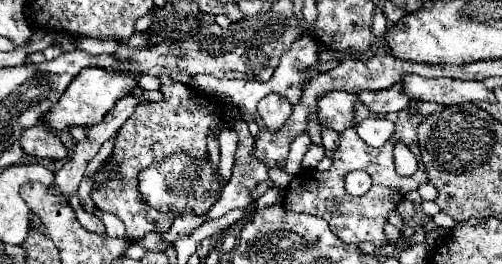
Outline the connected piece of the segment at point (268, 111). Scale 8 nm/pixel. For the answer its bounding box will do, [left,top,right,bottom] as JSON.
[257,94,291,130]

